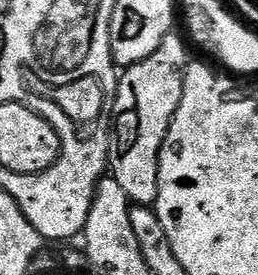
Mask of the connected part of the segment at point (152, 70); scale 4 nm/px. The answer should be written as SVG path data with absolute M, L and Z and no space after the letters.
M181 35L166 36L146 61L123 68L116 85L116 103L112 106L112 129L108 137L108 165L110 175L122 185L132 205L152 207L158 197L158 157L170 121L182 101L184 75L190 62L189 44Z

